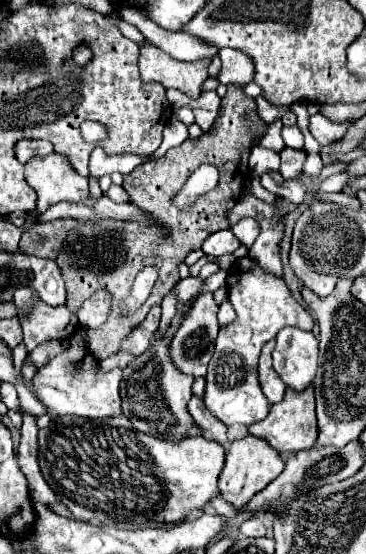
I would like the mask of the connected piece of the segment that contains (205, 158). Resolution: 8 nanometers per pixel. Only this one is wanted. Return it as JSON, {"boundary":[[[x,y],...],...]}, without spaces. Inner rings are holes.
{"boundary":[[[227,85],[227,95],[221,101],[219,115],[213,127],[197,139],[187,139],[179,147],[173,147],[165,153],[165,159],[147,161],[135,167],[123,179],[123,189],[129,193],[131,203],[149,211],[153,219],[161,225],[171,229],[171,235],[161,239],[157,231],[151,227],[141,227],[141,223],[81,223],[77,219],[57,219],[47,223],[37,223],[33,229],[23,233],[21,251],[37,257],[49,257],[61,263],[65,285],[67,285],[67,307],[77,313],[81,303],[93,295],[97,289],[107,289],[113,295],[113,313],[105,327],[97,331],[87,331],[91,353],[97,359],[105,359],[117,353],[121,339],[135,327],[153,305],[159,305],[163,297],[173,289],[179,281],[177,265],[185,259],[185,255],[193,249],[199,249],[201,243],[215,231],[227,229],[225,213],[239,201],[245,183],[251,177],[249,171],[249,155],[255,145],[261,143],[261,137],[267,133],[267,123],[257,113],[257,103],[253,97],[243,93],[241,85]],[[199,165],[215,165],[219,169],[219,185],[203,195],[191,209],[179,211],[173,205],[173,195],[183,187],[185,179],[199,167]],[[145,267],[157,267],[159,277],[155,281],[155,289],[143,303],[143,307],[131,315],[123,315],[121,303],[131,293],[133,281],[137,273]]]}

